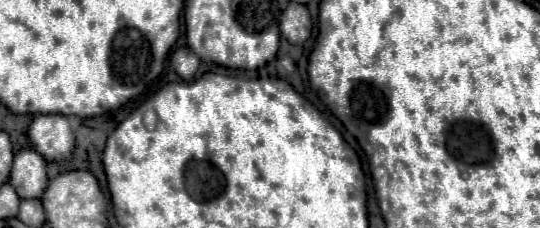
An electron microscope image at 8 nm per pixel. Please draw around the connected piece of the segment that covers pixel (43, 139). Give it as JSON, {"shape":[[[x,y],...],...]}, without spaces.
{"shape":[[[36,115],[28,127],[28,139],[46,161],[60,163],[74,151],[74,133],[64,115]]]}

